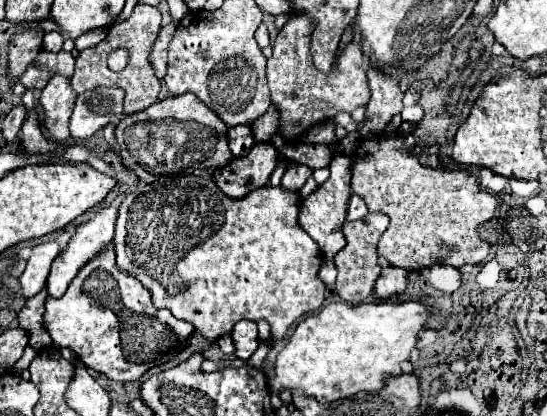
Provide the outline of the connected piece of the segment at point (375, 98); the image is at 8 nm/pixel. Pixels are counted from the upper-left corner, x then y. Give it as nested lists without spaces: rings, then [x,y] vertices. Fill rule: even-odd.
[[[368,69],[368,85],[370,85],[370,101],[366,105],[366,121],[360,129],[360,135],[364,139],[372,139],[380,135],[380,131],[386,127],[386,123],[402,111],[402,89],[400,83],[384,75],[378,69]]]

